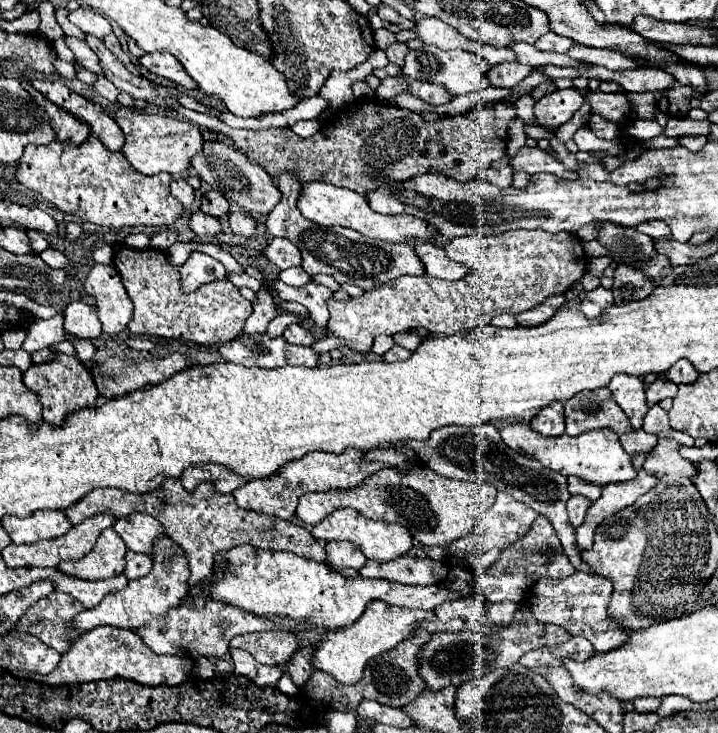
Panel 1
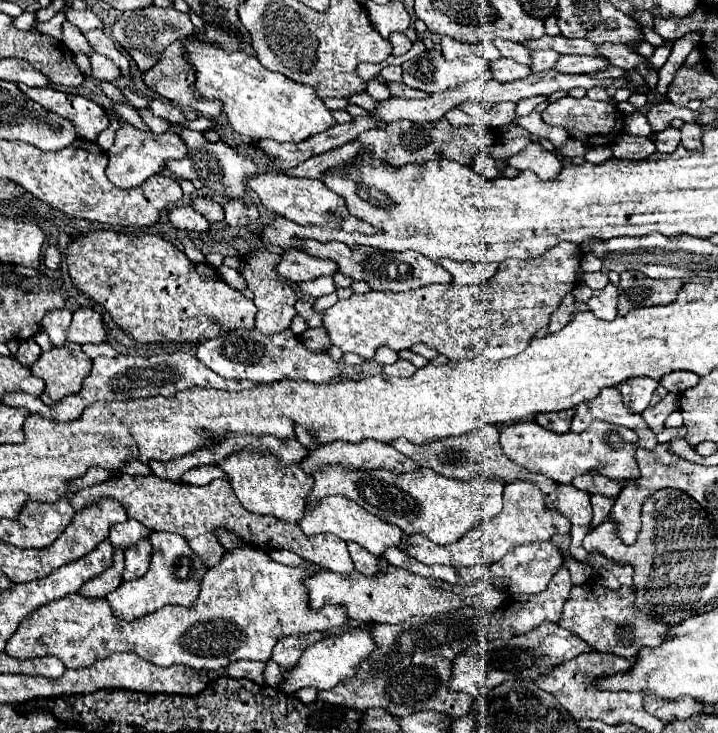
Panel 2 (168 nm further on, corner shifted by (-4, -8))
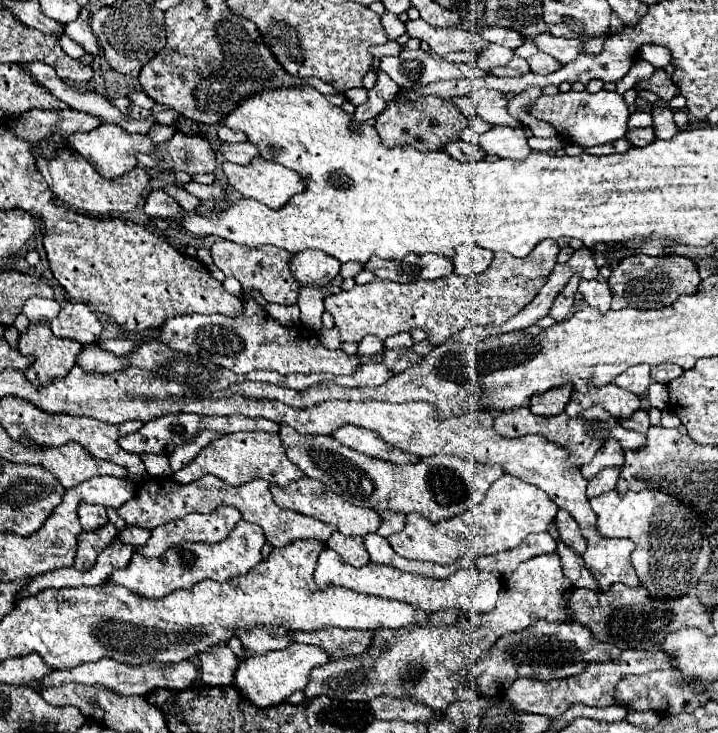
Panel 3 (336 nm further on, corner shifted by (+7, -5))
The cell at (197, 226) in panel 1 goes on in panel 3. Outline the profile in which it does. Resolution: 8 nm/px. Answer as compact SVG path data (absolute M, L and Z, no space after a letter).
M154 189L154 191L150 191L150 195L148 195L146 203L144 203L144 213L148 217L178 219L182 215L182 209L164 189Z

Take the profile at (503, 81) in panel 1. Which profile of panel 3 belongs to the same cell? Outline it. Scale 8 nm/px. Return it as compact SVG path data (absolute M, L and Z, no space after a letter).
M488 45L486 49L478 51L476 65L478 65L482 71L488 71L488 69L492 69L492 67L500 67L500 65L510 63L512 57L514 57L514 51L512 51L512 49L502 47L502 45Z

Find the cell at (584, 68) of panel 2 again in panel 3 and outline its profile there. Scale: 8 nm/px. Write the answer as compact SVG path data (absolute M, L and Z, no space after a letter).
M546 53L532 55L528 59L528 65L530 65L530 71L538 73L538 75L548 75L548 73L554 73L560 69L560 61L556 61L554 57L548 57Z

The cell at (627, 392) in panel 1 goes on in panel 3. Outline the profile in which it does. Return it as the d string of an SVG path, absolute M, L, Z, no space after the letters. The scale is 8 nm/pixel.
M638 365L638 367L632 367L628 369L626 373L622 373L620 377L614 379L614 383L622 389L628 389L636 395L644 395L648 385L652 383L650 379L650 367L648 365Z

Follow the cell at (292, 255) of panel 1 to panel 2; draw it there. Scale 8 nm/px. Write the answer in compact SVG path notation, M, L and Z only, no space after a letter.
M291 248L281 254L281 260L277 262L277 274L283 276L283 280L307 282L325 274L335 274L335 262Z

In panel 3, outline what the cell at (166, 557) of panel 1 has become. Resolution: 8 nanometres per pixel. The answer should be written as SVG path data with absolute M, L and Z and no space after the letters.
M240 519L236 527L230 531L230 535L220 543L180 543L158 559L146 559L134 555L128 567L112 573L110 581L124 585L126 589L144 595L148 599L160 599L176 589L190 589L196 581L202 579L212 579L222 583L246 575L252 567L256 567L262 561L260 549L264 543L266 543L264 531L258 525Z

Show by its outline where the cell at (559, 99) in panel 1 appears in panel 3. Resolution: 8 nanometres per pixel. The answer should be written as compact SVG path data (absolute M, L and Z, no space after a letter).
M604 89L598 93L568 91L568 93L556 93L552 97L542 95L536 99L534 105L530 105L528 113L540 121L550 123L564 141L582 147L604 145L622 139L628 131L628 117L630 117L630 109L624 97L616 91L604 91Z

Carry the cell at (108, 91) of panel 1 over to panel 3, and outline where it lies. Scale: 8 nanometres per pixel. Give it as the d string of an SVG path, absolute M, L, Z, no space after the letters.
M100 123L96 129L86 131L86 133L72 133L68 137L68 145L80 153L86 161L90 161L92 167L98 169L98 173L102 177L120 177L122 173L126 173L128 169L132 169L136 165L136 153L150 153L154 149L154 143L148 139L148 135L132 135L126 133L120 125L114 123Z

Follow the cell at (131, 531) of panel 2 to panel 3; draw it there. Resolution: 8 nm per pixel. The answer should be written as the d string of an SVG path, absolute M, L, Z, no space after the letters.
M90 503L78 505L78 519L82 529L98 529L98 525L104 525L104 521L108 521L106 509L102 505L90 505Z

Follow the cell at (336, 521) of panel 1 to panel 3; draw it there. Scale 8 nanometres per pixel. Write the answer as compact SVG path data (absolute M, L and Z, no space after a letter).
M302 477L300 481L294 481L292 485L286 485L286 487L270 483L270 489L272 489L274 501L280 507L292 509L292 511L298 511L298 513L304 513L304 515L310 515L310 517L316 517L316 519L326 521L326 523L334 523L334 525L338 525L340 533L344 533L348 537L350 535L374 533L380 527L380 517L378 517L378 513L374 509L358 507L358 505L352 505L352 503L344 501L340 495L336 495L322 481L316 481L316 479L310 479L310 477Z

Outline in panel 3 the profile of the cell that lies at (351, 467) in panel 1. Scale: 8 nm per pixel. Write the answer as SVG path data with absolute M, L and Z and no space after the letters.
M344 425L340 427L334 437L354 449L354 451L360 451L364 455L370 455L370 457L376 457L376 459L384 459L384 461L392 461L392 463L416 463L420 461L418 457L414 457L412 453L406 453L406 451L400 451L392 445L388 445L382 437L378 437L376 433L372 433L370 429L364 429L364 427L356 427L356 425Z

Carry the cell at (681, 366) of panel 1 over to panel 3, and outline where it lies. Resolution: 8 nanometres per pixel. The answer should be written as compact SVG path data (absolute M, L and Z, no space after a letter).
M662 363L662 365L656 365L652 367L652 381L656 383L670 383L672 379L680 377L684 371L678 367L678 365L672 365L672 363Z

